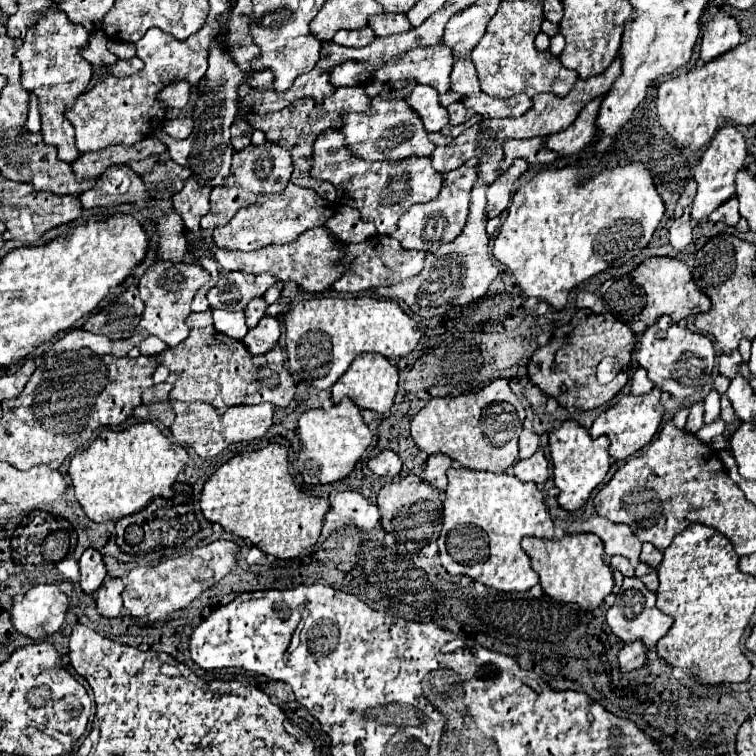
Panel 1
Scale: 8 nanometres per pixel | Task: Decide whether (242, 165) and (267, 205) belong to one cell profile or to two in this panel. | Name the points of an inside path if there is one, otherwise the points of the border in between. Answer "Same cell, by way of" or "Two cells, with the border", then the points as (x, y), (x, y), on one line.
Two cells, with the border (211, 233), (216, 228), (226, 226), (241, 209), (252, 206), (252, 204), (257, 202), (258, 198), (265, 195), (282, 193), (291, 181)

